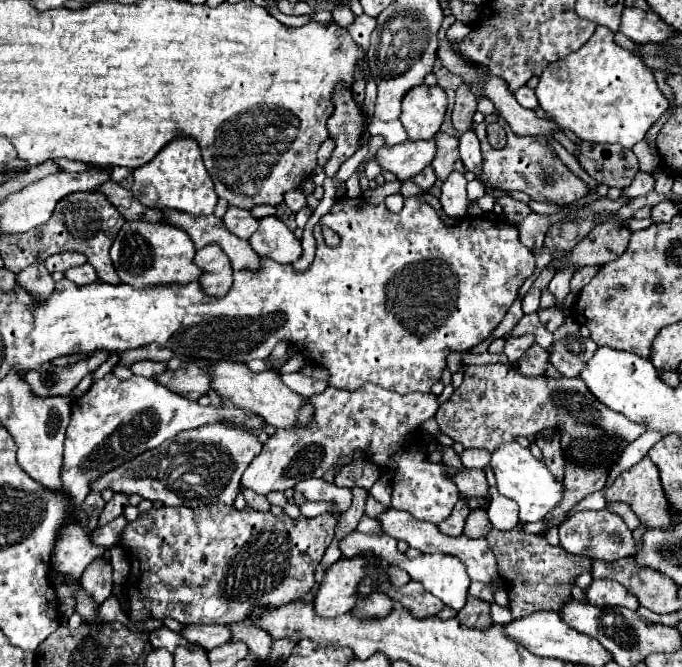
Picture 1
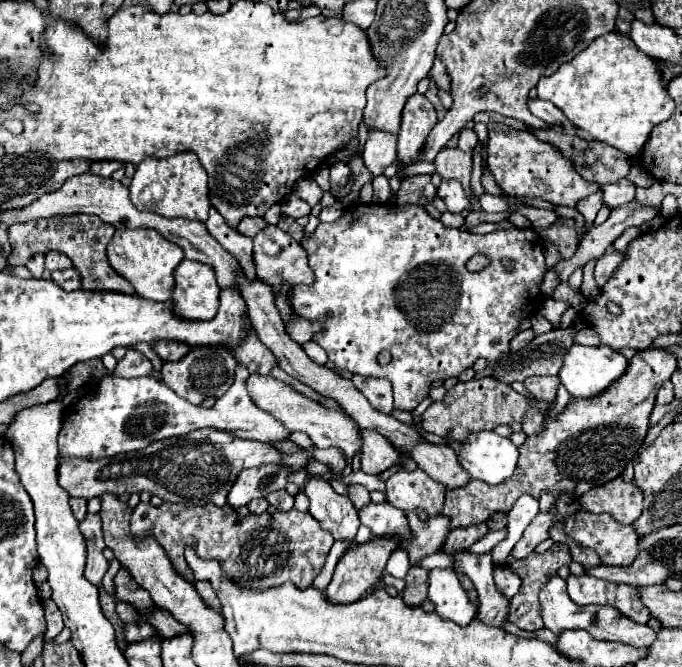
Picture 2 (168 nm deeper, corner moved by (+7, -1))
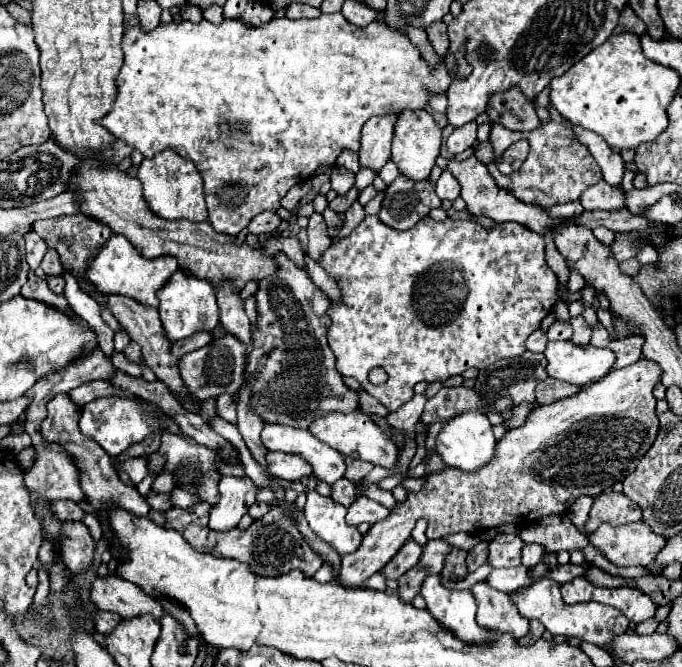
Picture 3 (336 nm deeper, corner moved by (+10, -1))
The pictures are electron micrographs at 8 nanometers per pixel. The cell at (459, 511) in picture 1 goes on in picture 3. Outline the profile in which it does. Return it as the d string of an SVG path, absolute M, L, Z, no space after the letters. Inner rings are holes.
M409 538L409 540L401 546L401 550L389 560L389 564L387 564L381 572L383 572L387 578L397 580L397 578L401 578L407 570L411 570L411 568L419 562L421 554L423 554L423 546L421 546L419 542L415 542L413 538Z

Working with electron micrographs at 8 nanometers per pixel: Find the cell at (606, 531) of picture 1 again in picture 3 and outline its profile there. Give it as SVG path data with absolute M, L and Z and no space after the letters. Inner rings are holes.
M645 522L615 528L601 524L587 538L615 566L649 566L653 556L665 546L665 538L657 536Z

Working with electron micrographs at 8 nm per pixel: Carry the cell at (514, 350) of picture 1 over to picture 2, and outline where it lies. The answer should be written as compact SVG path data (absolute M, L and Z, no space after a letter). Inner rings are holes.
M524 330L524 332L520 332L520 334L516 334L514 336L514 340L510 342L510 348L514 350L514 352L518 352L518 350L522 350L524 346L528 346L532 340L534 340L534 332L532 330Z

